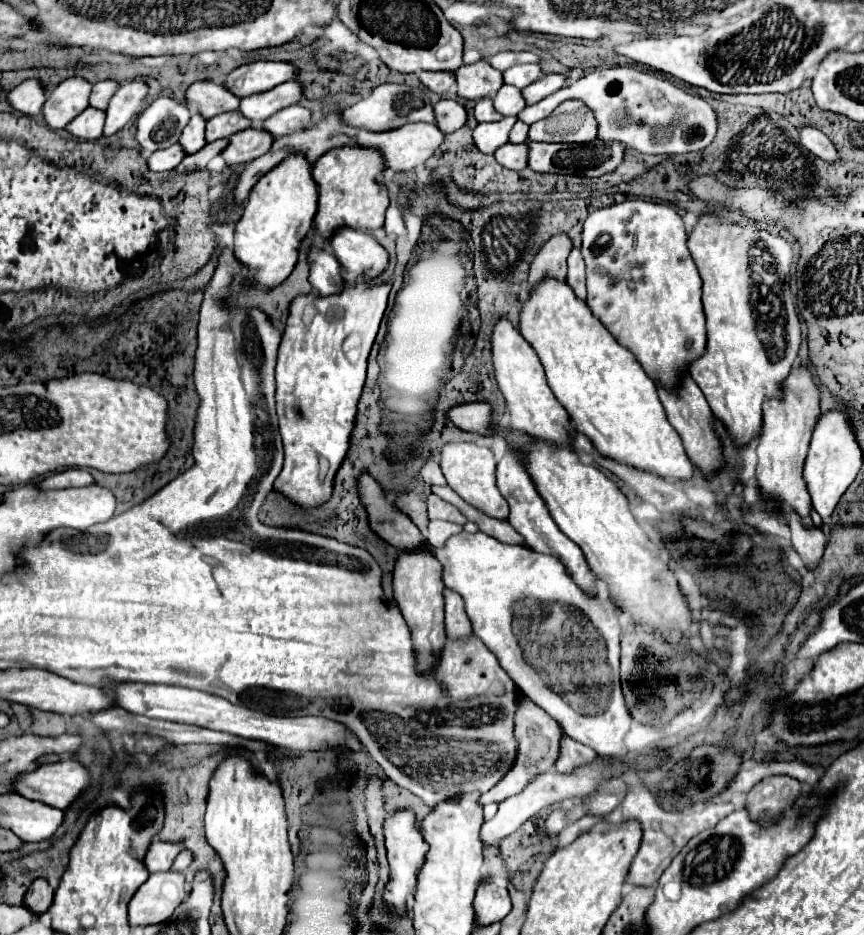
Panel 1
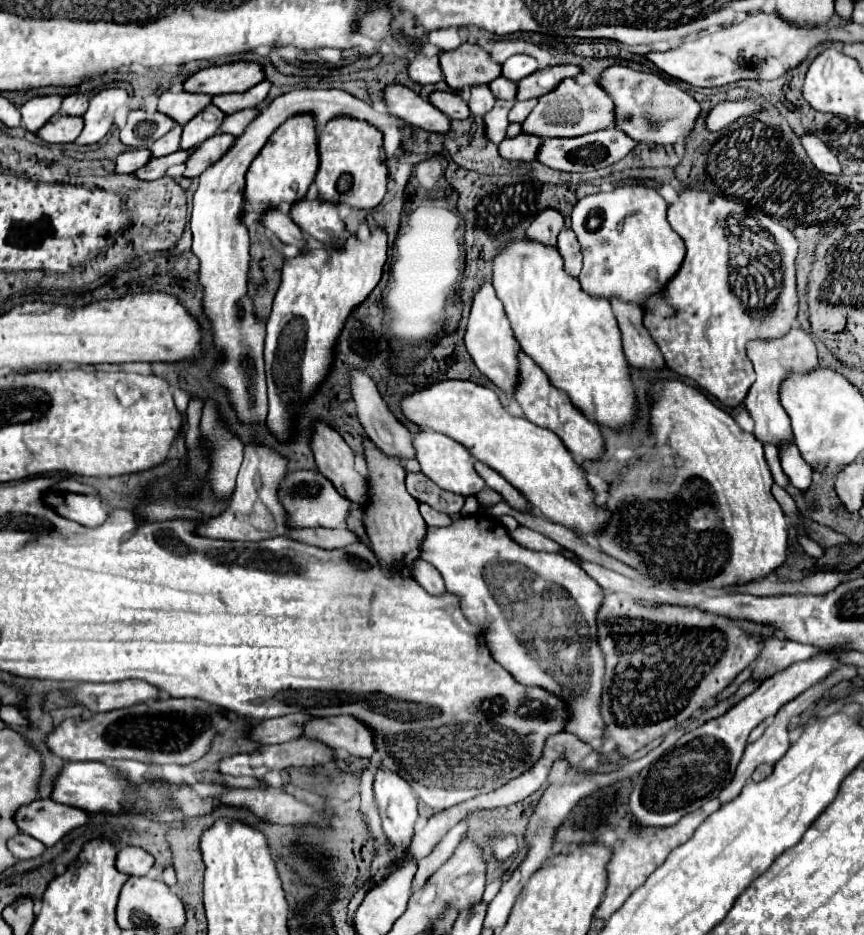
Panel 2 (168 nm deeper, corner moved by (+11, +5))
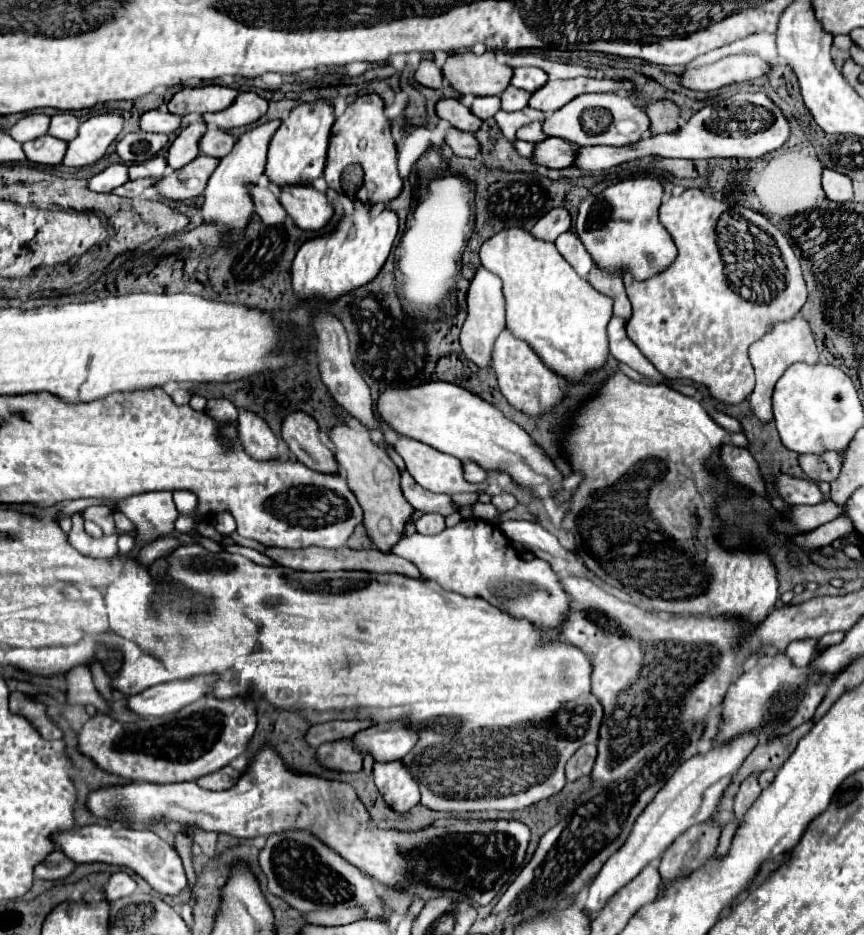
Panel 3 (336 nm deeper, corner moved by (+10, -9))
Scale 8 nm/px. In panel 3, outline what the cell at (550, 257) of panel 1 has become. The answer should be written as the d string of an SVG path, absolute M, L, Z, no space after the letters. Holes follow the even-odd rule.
M554 209L550 213L546 213L534 227L532 227L532 237L542 239L542 241L556 241L556 237L560 233L566 233L570 229L570 215L566 209Z

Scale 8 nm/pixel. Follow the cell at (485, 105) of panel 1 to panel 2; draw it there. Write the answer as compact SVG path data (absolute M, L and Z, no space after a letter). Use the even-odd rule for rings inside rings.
M477 85L469 91L469 109L473 115L485 115L493 109L495 97L487 85Z

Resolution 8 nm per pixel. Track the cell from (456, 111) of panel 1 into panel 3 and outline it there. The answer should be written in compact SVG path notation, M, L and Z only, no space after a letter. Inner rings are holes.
M442 99L436 103L436 115L440 119L446 119L452 127L474 133L478 131L478 125L482 125L482 121L472 115L472 111L468 107L464 107L458 99Z

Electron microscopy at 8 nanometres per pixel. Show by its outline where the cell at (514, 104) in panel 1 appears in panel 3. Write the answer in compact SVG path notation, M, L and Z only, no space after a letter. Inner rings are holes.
M508 85L508 87L504 89L504 93L500 95L500 99L502 99L502 109L504 109L504 111L520 111L522 107L528 105L530 93Z

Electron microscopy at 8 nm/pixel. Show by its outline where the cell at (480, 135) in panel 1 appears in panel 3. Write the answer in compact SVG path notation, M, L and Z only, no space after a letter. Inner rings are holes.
M524 107L524 109L514 111L514 113L498 111L498 113L494 115L494 119L496 119L496 123L498 123L500 131L502 131L502 135L504 135L506 139L510 139L510 141L514 139L514 133L516 133L522 125L526 125L526 123L530 123L530 121L542 121L544 117L546 117L544 113L534 111L534 109L530 109L530 107Z

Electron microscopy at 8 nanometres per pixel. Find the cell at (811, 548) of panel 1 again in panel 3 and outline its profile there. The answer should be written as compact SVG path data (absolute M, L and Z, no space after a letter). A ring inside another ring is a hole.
M724 445L722 465L728 469L728 475L732 475L734 481L740 481L742 485L752 487L754 493L768 499L766 483L760 475L760 467L758 467L756 459L752 457L752 453L748 449L740 449L740 447L734 447L734 445Z

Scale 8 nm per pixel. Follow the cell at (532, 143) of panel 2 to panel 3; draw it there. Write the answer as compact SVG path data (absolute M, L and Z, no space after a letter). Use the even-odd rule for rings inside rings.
M548 137L544 141L534 143L534 153L530 161L548 169L564 169L570 167L570 163L574 161L574 147L564 139Z

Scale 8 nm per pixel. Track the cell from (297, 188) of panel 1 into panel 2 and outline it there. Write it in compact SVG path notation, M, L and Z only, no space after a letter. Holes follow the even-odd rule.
M309 113L289 117L275 133L269 137L261 153L255 157L247 171L247 189L245 189L245 213L257 211L263 213L269 207L289 207L297 199L303 199L309 185L315 179L319 167L317 151L317 123Z

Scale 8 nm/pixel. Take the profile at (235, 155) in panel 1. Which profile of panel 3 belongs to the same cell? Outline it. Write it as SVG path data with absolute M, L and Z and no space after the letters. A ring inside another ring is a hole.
M200 155L196 157L192 163L184 165L182 169L176 169L174 173L162 177L156 183L156 189L168 197L168 199L176 199L176 201L188 201L192 197L202 195L208 177L214 173L214 167L220 161L216 157L206 157Z

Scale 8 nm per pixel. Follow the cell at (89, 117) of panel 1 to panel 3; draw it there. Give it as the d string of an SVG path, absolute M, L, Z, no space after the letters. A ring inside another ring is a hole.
M44 135L44 137L38 137L34 141L24 143L22 147L24 147L26 159L30 163L36 163L36 165L58 165L64 159L68 143L58 139L58 137Z

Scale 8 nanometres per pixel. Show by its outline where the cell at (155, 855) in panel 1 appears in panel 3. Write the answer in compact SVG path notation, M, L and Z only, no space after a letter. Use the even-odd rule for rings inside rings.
M118 871L118 873L114 873L114 875L110 877L110 881L108 881L104 893L106 893L106 899L108 899L110 903L114 903L114 901L120 899L120 897L132 895L136 889L138 889L136 881L134 881L128 873Z

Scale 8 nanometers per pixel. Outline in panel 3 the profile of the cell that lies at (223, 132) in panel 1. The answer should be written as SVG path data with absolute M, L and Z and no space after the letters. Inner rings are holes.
M192 123L180 131L180 135L174 139L174 143L168 149L168 165L172 169L184 167L194 157L198 157L198 151L200 151L198 145L206 129L208 129L206 123Z

